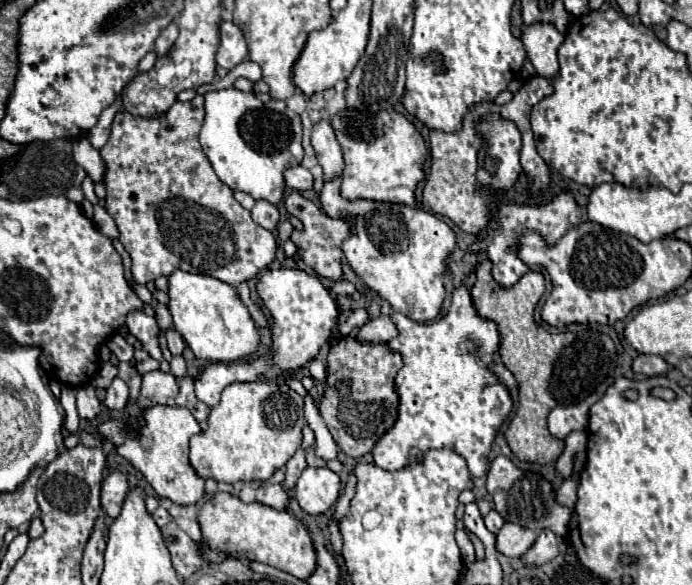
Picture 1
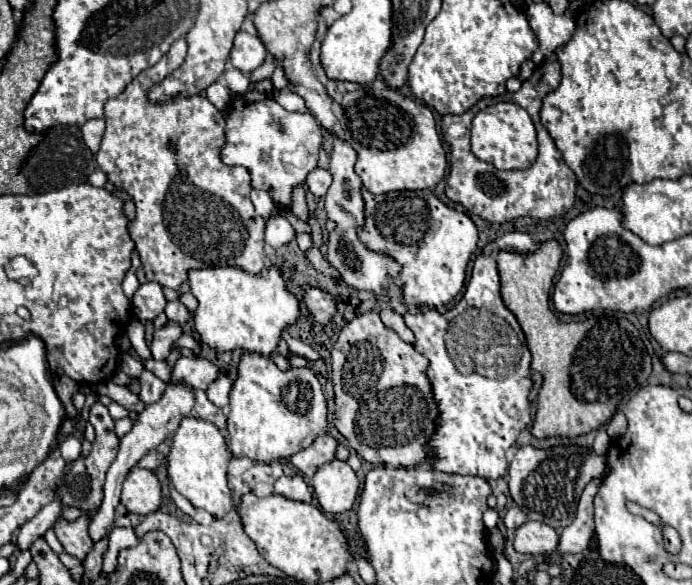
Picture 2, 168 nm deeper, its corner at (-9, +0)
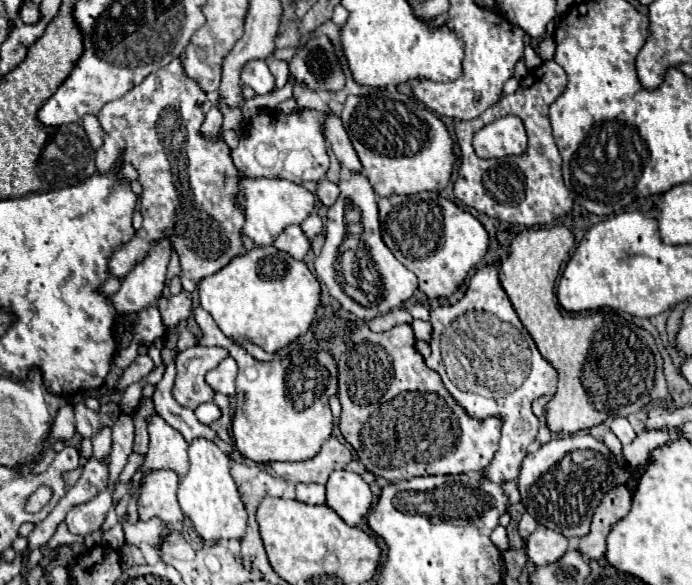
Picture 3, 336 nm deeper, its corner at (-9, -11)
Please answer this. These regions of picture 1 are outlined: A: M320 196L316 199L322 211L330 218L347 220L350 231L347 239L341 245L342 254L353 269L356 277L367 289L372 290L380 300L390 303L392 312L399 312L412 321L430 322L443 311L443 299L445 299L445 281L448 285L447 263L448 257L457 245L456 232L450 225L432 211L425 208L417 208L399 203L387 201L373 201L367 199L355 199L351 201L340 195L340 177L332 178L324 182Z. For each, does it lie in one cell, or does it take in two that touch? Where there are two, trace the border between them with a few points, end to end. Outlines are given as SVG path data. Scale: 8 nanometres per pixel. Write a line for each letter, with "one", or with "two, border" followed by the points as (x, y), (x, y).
A: one

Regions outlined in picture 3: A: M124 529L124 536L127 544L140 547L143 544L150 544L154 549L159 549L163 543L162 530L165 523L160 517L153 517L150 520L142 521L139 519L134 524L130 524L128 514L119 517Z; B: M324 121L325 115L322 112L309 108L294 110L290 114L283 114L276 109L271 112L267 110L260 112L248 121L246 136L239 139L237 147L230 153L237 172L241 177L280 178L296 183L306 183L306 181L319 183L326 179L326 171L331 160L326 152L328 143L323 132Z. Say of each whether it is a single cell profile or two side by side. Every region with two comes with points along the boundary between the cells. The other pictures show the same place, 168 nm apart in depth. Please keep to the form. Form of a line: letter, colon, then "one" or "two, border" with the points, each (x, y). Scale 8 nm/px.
A: one
B: one

